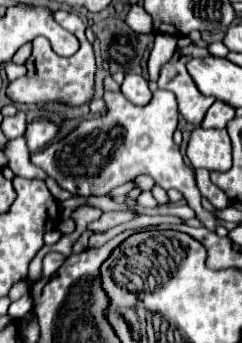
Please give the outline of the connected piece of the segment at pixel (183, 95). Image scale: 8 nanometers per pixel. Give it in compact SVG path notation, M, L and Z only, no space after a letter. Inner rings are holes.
M188 45L188 47L176 49L174 57L160 71L158 87L172 91L176 95L178 111L188 123L200 125L208 107L214 103L214 97L202 95L198 91L196 83L192 81L188 69L186 69L186 63L192 57L212 57L212 53L206 47L198 47L198 45Z

